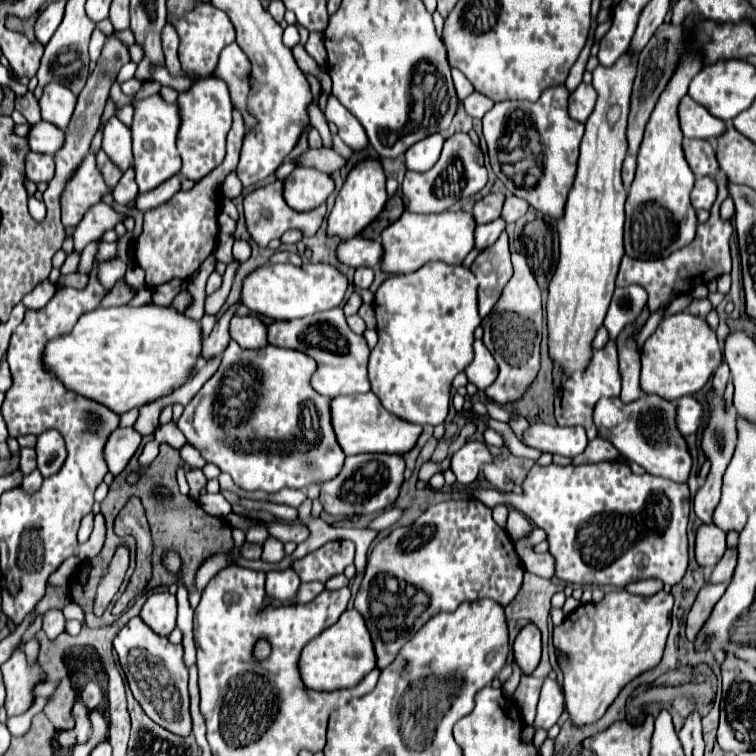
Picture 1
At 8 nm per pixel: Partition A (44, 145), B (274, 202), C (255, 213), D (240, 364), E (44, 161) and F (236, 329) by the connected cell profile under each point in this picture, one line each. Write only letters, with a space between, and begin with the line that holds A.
A
B C
D
E
F

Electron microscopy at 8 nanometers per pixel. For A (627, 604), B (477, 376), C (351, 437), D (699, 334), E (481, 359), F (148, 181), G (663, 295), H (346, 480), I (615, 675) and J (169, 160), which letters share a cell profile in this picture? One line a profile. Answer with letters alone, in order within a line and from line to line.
A I
B E
C
D
F J
G
H

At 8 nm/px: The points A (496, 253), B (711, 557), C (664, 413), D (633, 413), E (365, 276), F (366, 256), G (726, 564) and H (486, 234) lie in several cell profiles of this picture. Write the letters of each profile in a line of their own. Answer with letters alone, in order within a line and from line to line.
A
B
C D
E
F
G
H

